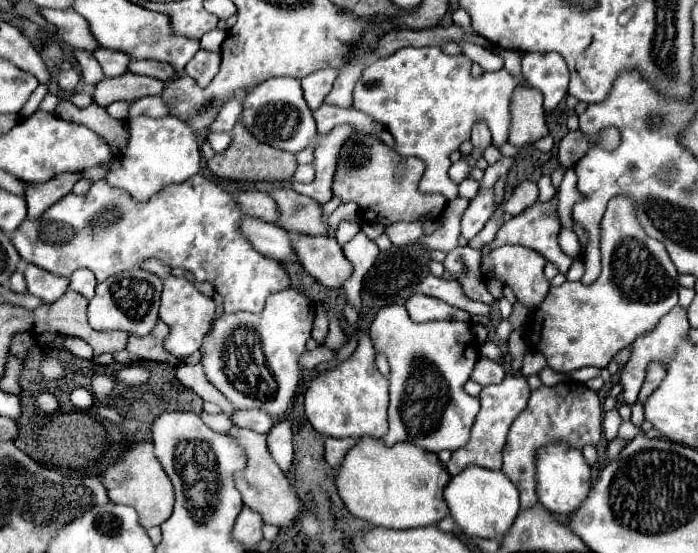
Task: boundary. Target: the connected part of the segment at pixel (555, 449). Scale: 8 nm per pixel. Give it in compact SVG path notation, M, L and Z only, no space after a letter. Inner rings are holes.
M549 444L539 450L537 456L537 496L539 502L557 514L571 514L579 508L591 488L591 468L577 448L565 444Z

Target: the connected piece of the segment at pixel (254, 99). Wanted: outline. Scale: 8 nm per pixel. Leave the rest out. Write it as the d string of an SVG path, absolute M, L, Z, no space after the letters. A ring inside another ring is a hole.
M291 76L269 78L263 84L255 86L251 92L247 92L243 98L241 122L259 142L291 154L297 154L303 148L307 148L317 136L315 120L303 98L301 84L297 78L291 78Z

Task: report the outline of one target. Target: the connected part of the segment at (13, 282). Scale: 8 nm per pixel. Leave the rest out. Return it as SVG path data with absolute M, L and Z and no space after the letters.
M17 270L17 272L11 276L11 280L9 280L9 288L11 288L13 292L17 292L17 294L25 294L25 292L27 292L25 278L23 278L21 270Z

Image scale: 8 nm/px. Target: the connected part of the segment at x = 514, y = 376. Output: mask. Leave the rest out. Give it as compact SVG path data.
M509 372L505 376L505 380L497 386L485 386L479 394L479 400L481 400L481 412L477 414L477 420L473 424L473 430L471 430L471 440L459 448L457 452L453 452L451 460L447 462L447 470L451 476L463 472L467 466L481 466L481 468L487 468L487 470L501 470L503 466L503 446L505 446L505 438L507 438L507 432L513 424L513 420L519 416L519 412L525 410L527 406L527 400L529 400L529 384L527 384L527 378L521 374L521 372Z

